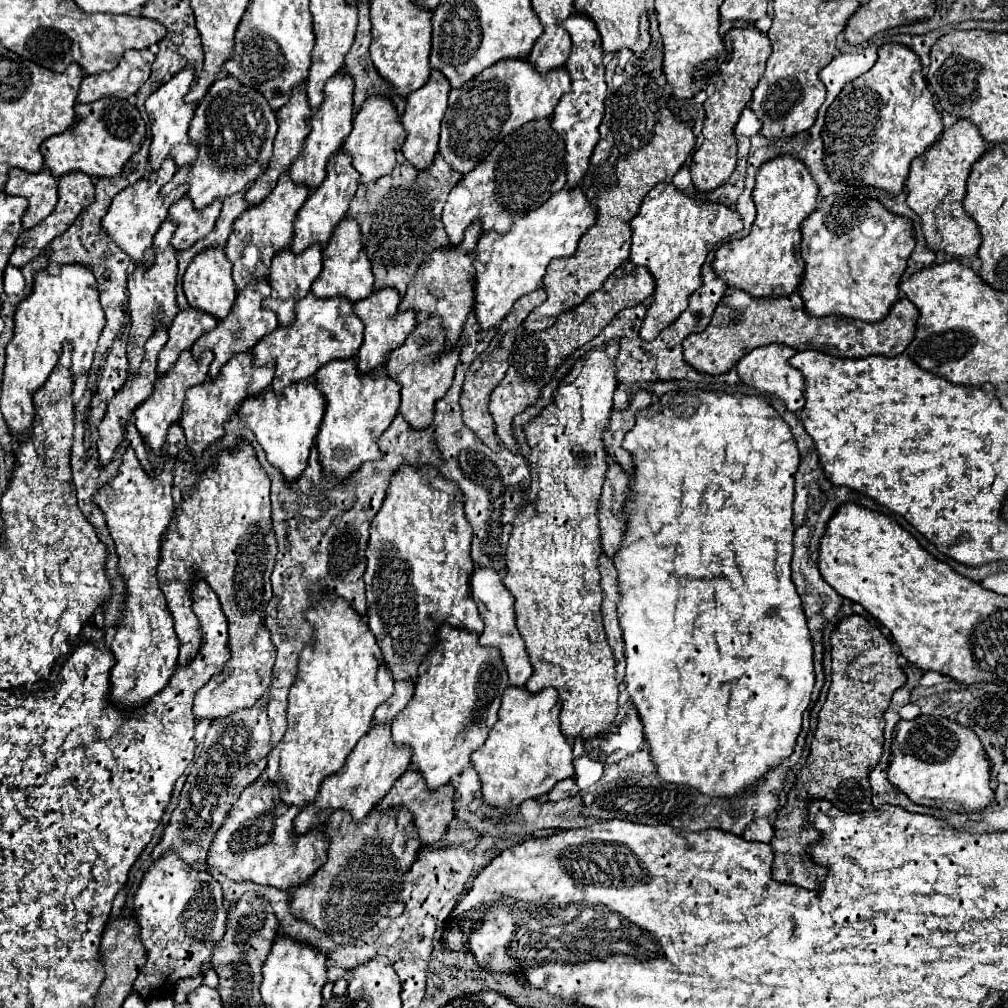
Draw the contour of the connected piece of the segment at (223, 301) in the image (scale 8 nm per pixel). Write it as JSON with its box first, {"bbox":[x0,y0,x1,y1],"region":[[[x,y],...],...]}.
{"bbox":[184,247,236,319],"region":[[[208,247],[190,261],[184,273],[184,293],[190,307],[198,311],[206,311],[216,319],[228,315],[236,299],[236,285],[232,281],[232,263],[228,261],[224,247]]]}

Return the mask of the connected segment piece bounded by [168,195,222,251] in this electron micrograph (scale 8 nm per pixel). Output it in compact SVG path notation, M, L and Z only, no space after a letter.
M186 195L180 197L180 201L172 203L168 217L172 217L178 223L178 229L174 231L174 237L172 237L174 249L182 251L192 243L196 243L198 239L206 237L214 229L216 219L220 217L220 207L222 207L222 201L216 199L204 211L196 211L192 205L192 199Z

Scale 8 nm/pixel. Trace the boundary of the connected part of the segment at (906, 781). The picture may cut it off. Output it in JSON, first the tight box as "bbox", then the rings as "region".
{"bbox":[888,715,994,813],"region":[[[918,715],[912,721],[900,721],[896,725],[896,737],[892,739],[892,761],[888,765],[888,781],[898,787],[916,805],[938,807],[956,813],[980,813],[992,803],[994,791],[990,789],[990,763],[978,741],[978,737],[960,723],[948,717]]]}

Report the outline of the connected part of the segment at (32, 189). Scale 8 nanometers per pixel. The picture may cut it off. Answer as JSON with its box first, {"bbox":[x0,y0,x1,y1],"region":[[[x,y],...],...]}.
{"bbox":[4,169,58,229],"region":[[[10,169],[8,183],[4,185],[8,195],[20,195],[28,199],[28,209],[22,217],[22,227],[30,229],[38,225],[52,209],[56,207],[58,197],[58,181],[50,173],[50,169],[42,169],[40,173],[28,173],[24,169]]]}

